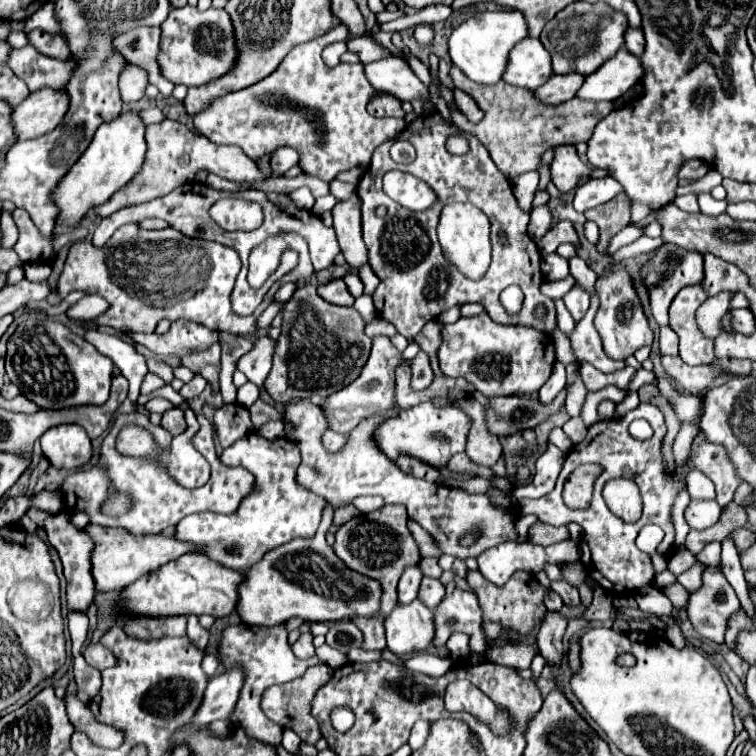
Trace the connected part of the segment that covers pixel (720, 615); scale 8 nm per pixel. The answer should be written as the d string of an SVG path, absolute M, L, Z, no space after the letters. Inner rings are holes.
M707 566L703 570L703 584L689 600L689 620L695 630L717 644L725 642L729 616L739 610L735 590L725 580L721 568Z

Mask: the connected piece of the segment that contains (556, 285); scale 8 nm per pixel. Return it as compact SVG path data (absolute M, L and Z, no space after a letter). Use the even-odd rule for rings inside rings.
M571 275L558 281L544 280L540 287L540 291L544 296L551 299L563 298L564 295L576 285L576 283L575 278Z

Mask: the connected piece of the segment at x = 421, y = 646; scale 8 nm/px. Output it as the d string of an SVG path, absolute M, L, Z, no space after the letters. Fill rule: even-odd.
M413 600L411 604L397 604L389 616L383 620L387 648L397 656L409 656L427 650L435 636L433 612Z

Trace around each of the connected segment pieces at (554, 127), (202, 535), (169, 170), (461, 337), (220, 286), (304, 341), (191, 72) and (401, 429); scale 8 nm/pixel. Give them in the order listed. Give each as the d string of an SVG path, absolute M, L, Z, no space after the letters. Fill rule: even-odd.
M453 70L451 78L455 88L467 92L485 112L477 128L469 128L469 132L473 132L481 140L497 168L511 180L523 172L537 170L539 158L545 150L559 144L587 142L589 136L593 136L593 128L597 126L597 122L613 110L611 102L589 102L581 98L571 98L555 106L545 104L535 100L531 90L505 84L503 80L493 86L483 86L469 80L461 70Z
M251 432L233 446L225 448L221 462L227 466L243 466L255 476L255 490L249 494L235 514L191 514L177 524L177 538L199 546L197 552L217 560L229 568L245 570L257 564L265 552L287 544L293 538L315 536L321 524L325 500L297 484L297 466L301 464L299 448L287 440L265 440Z
M165 120L161 124L151 124L147 126L147 154L145 154L145 162L141 166L141 172L137 176L133 176L133 180L129 184L125 184L125 188L121 192L115 192L107 204L101 204L95 208L95 214L105 218L111 216L113 212L125 208L125 206L135 206L135 204L143 204L149 202L153 198L165 196L171 190L179 188L181 184L193 182L193 176L199 170L207 170L213 172L221 178L227 180L235 180L235 182L253 182L253 180L261 180L265 178L257 164L245 154L241 152L241 148L237 146L217 146L213 142L209 142L207 138L199 136L197 132L191 132L185 124L179 124L175 120Z
M487 312L471 318L459 318L453 324L445 324L441 328L441 348L437 352L439 368L449 378L465 378L469 380L483 396L515 396L515 394L533 394L537 392L547 378L551 376L555 364L555 346L549 334L537 332L535 328L517 324L503 326L489 318Z
M127 224L121 226L111 240L105 244L105 248L97 248L91 244L91 240L83 240L83 242L75 242L69 248L67 260L65 260L65 268L63 274L57 282L57 292L59 296L67 296L71 290L85 290L89 294L99 294L103 298L107 298L107 302L111 304L111 308L99 316L95 320L95 326L111 326L119 332L123 330L133 330L133 332L153 332L159 324L159 320L167 318L171 322L175 320L191 320L197 324L205 324L209 330L215 332L223 332L229 330L231 334L255 334L257 328L257 318L261 316L261 312L273 302L273 294L279 290L285 282L299 282L303 278L309 278L315 270L311 263L310 256L307 254L307 248L301 250L298 254L299 264L295 270L291 270L289 274L285 274L277 284L270 288L264 296L259 310L247 318L237 316L231 308L231 292L235 286L235 278L241 270L241 260L237 256L237 252L233 252L233 248L227 248L219 242L209 242L209 240L199 240L199 238L189 238L181 232L177 232L175 228L165 228L165 230L143 230L137 224Z
M307 280L283 306L283 332L277 340L273 370L265 382L269 396L287 404L295 398L325 394L325 382L337 382L337 390L349 386L361 374L371 350L371 338L363 332L363 318L355 308L325 302Z
M193 6L173 8L167 20L161 24L161 44L157 54L159 70L165 72L165 78L173 84L185 86L201 86L215 78L225 76L237 64L237 46L233 36L233 24L229 14L223 10L209 8L199 12Z
M421 402L409 410L399 412L397 418L385 420L377 428L377 444L379 448L395 462L399 454L415 456L431 466L447 464L449 458L457 452L465 450L467 434L471 428L469 416L461 412L461 408L437 408L433 402Z

